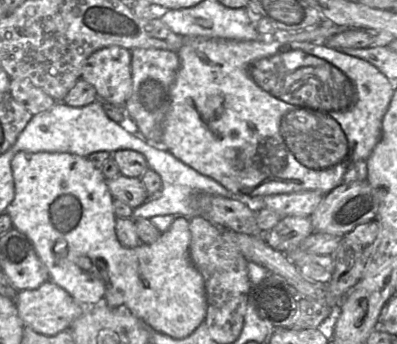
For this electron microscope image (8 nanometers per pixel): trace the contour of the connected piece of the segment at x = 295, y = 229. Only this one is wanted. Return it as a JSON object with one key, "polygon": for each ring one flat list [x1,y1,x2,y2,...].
{"polygon":[[286,216,282,218,271,230,264,232,264,238,273,249,280,252,290,252,313,232,314,228,310,217]]}

